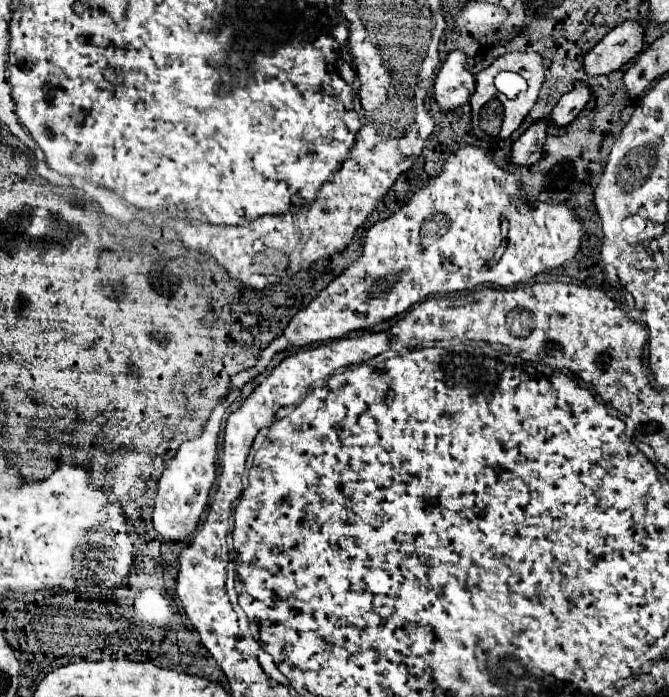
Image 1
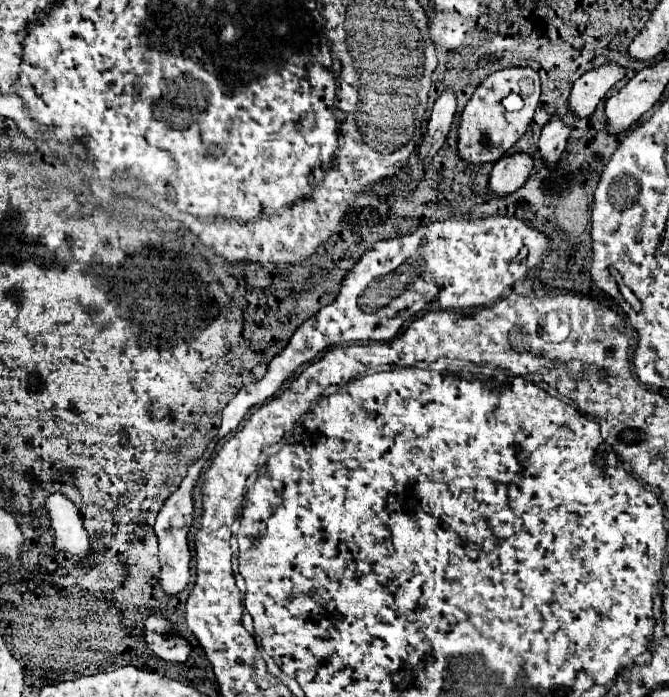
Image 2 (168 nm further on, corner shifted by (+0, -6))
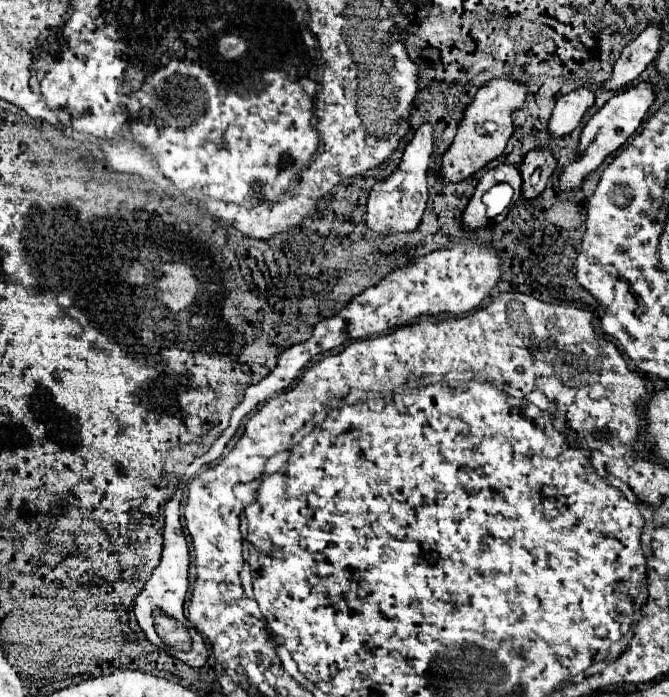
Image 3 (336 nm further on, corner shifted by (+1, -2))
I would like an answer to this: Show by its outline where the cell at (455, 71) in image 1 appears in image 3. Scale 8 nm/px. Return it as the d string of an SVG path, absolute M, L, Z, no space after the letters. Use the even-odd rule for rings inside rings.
M423 123L413 141L407 145L399 170L393 172L382 181L377 181L371 189L369 201L367 201L367 225L375 233L387 235L387 233L403 233L413 231L423 215L425 203L427 203L427 169L429 159L433 153L433 125Z

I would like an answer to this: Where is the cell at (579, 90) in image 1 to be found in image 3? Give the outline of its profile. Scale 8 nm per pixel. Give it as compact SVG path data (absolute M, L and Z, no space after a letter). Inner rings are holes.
M539 147L529 151L519 167L523 177L523 197L525 199L537 197L545 189L547 179L553 175L555 167L557 167L557 159L549 149Z

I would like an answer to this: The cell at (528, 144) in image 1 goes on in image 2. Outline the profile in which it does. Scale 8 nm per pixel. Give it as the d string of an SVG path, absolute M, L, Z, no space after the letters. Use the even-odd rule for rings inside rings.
M516 153L512 157L502 157L494 163L492 173L490 173L490 181L488 181L488 189L494 197L506 197L514 191L518 191L530 171L532 171L532 157L526 153Z

